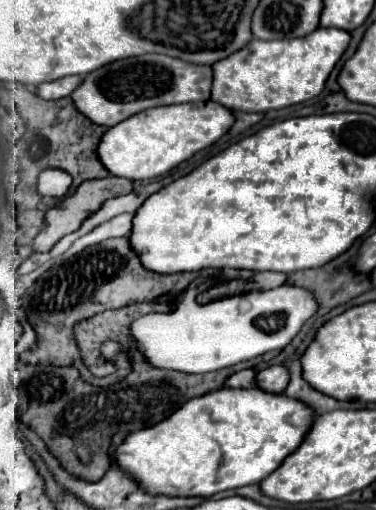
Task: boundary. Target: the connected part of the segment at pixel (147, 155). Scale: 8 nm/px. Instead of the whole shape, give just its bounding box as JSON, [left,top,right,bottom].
[96,100,232,180]

